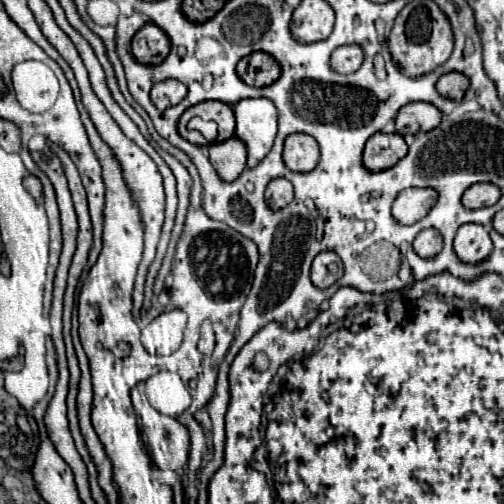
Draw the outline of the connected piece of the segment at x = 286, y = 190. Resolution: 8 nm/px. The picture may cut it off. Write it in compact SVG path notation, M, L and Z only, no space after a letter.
M275 178L265 190L265 202L271 210L281 210L293 200L293 186L285 178Z

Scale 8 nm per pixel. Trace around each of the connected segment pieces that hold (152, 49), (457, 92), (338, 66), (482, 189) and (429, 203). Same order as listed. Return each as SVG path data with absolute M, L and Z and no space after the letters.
M145 24L131 40L131 54L145 66L161 64L169 54L169 38L155 24Z
M459 72L443 74L443 76L437 80L435 88L437 88L437 92L439 92L441 96L459 102L459 100L463 100L465 90L469 88L469 78L463 76L463 74L459 74Z
M341 46L331 54L331 68L339 74L351 74L363 64L363 58L365 54L359 46Z
M473 184L461 196L461 202L469 210L477 210L483 206L493 206L501 198L501 190L495 184Z
M407 188L393 202L391 214L399 224L411 226L425 218L435 202L437 192L433 188Z

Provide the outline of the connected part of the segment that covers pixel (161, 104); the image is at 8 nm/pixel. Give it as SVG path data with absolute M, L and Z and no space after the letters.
M163 80L163 82L155 82L151 88L151 102L159 108L171 108L175 104L179 104L183 98L187 96L187 86L179 80Z

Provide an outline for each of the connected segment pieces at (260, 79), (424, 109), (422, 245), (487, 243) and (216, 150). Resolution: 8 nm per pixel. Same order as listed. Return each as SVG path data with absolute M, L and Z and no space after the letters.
M251 52L245 58L245 62L249 66L249 72L245 68L245 74L241 76L241 80L245 84L249 84L249 86L269 86L281 74L281 68L275 62L275 58L269 56L269 54L265 54L265 52Z
M427 102L405 104L395 116L395 132L401 136L429 132L441 122L441 112Z
M427 228L417 234L413 248L421 258L433 258L433 256L437 256L437 252L441 252L443 238L435 228Z
M463 224L453 244L457 258L467 264L479 264L493 250L493 242L481 224Z
M229 138L225 142L213 142L207 146L209 160L217 170L219 178L233 182L243 170L247 160L247 148L239 138Z

